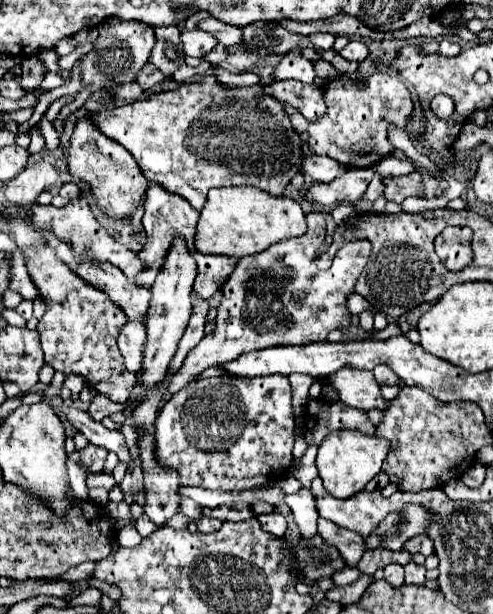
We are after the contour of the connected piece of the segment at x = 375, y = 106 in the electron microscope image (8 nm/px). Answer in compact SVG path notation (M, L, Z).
M377 72L365 82L357 78L353 80L345 74L337 74L325 80L323 98L327 104L327 112L315 122L305 120L301 112L291 104L283 104L283 108L291 118L295 134L309 134L307 146L313 154L329 156L345 168L371 168L379 160L393 154L395 148L387 140L387 128L391 124L397 128L405 128L413 112L413 100L407 86L389 72Z

